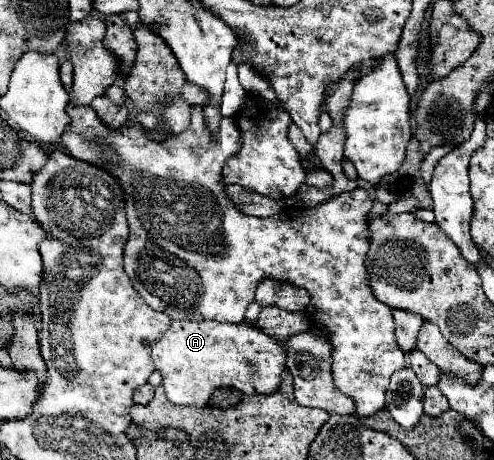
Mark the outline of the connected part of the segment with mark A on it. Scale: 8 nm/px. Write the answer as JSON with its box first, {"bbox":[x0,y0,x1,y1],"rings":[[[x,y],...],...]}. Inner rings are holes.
{"bbox":[153,321,287,405],"rings":[[[173,321],[165,335],[153,345],[155,369],[163,375],[163,387],[169,401],[177,405],[207,405],[209,395],[219,387],[233,387],[245,395],[271,395],[279,389],[287,361],[287,347],[283,341],[271,339],[261,329],[239,323],[217,323],[217,321]]]}

